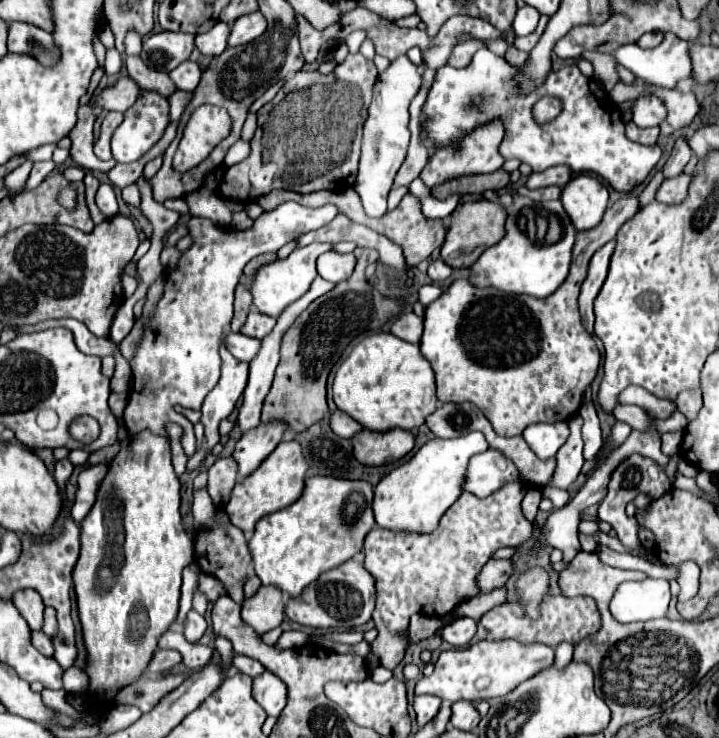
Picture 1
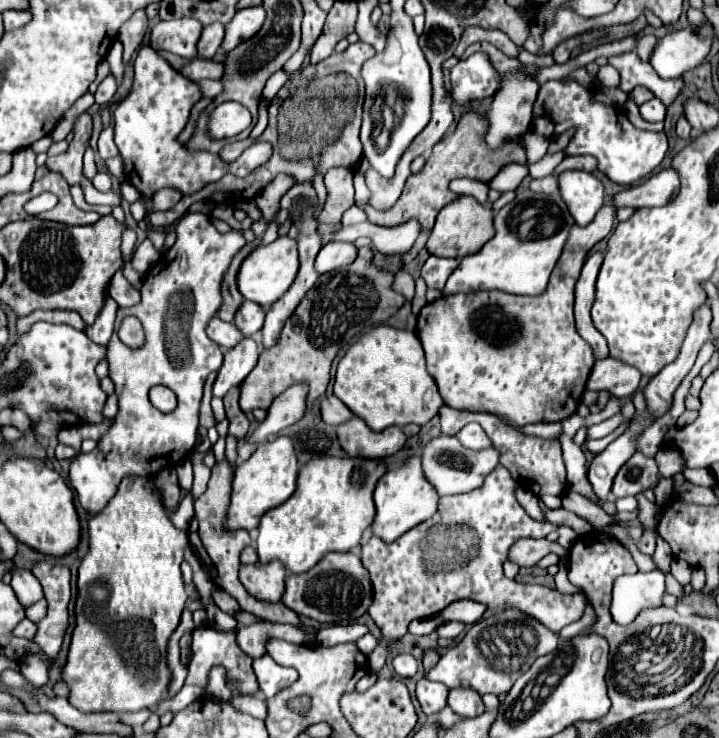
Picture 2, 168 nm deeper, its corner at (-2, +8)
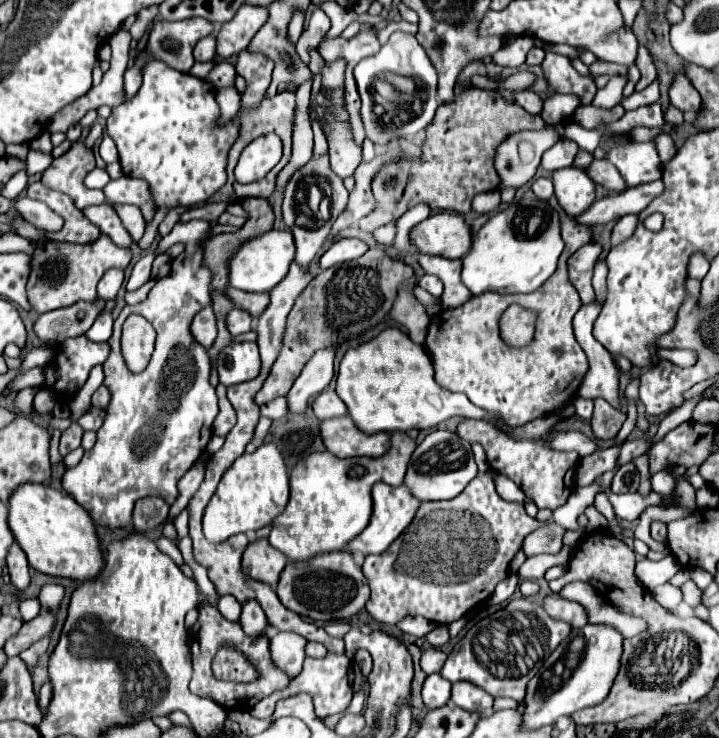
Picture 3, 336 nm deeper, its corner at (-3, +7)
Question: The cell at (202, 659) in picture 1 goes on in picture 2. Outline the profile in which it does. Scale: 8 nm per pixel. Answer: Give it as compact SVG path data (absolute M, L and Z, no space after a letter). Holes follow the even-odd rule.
M200 626L192 632L192 658L188 664L188 678L186 684L196 684L196 686L204 686L206 678L208 678L208 670L216 664L222 664L226 668L226 676L228 680L238 680L240 682L240 690L244 694L256 694L258 692L258 684L256 684L256 676L252 672L252 658L248 658L246 654L242 654L242 650L236 644L236 634L222 634L212 630L210 626Z

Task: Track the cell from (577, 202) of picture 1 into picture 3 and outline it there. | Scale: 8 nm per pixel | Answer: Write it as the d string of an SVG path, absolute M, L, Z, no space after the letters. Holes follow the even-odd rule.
M563 167L553 171L551 179L555 197L569 217L581 215L595 201L595 183L583 169Z

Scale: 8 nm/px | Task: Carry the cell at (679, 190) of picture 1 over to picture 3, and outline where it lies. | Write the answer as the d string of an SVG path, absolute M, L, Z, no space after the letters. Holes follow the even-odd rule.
M651 181L645 185L637 185L627 189L625 193L615 193L609 197L603 197L595 201L587 211L583 211L579 217L575 217L577 223L593 227L593 225L605 225L611 221L621 219L629 213L641 213L657 195L661 195L665 189L663 181Z

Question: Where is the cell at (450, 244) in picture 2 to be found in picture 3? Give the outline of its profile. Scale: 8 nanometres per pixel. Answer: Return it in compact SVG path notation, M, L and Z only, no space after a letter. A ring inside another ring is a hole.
M439 211L409 231L409 241L423 255L461 259L471 247L471 229L459 213Z

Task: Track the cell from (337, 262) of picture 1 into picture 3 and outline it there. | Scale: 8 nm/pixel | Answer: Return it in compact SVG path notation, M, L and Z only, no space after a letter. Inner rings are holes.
M357 237L337 239L337 241L329 247L329 251L321 257L321 269L333 267L333 265L337 265L337 263L353 261L353 259L361 257L367 249L369 249L367 243L363 243L363 241L357 239Z

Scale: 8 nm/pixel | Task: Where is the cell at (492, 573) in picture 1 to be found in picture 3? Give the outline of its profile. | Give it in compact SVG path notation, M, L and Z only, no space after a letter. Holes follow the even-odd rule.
M557 523L541 525L537 531L525 537L523 551L527 557L539 553L559 553L559 549L563 547L563 535L565 535L565 527Z

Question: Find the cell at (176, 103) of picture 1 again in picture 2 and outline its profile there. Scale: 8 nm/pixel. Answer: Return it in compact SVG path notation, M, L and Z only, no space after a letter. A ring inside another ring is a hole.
M200 80L198 86L200 86L200 92L204 98L214 98L222 92L222 84L218 80Z

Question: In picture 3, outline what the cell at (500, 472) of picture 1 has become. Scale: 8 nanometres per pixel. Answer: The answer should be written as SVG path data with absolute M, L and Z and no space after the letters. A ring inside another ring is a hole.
M437 429L429 433L423 439L423 443L413 451L403 485L407 485L411 495L417 497L419 501L441 501L459 495L475 475L477 465L473 459L471 445L451 431Z

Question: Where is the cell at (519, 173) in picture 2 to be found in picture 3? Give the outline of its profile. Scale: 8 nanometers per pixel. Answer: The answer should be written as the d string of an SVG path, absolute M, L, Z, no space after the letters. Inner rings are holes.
M545 125L541 131L517 131L501 143L495 157L495 171L505 187L521 187L533 179L541 155L559 141L559 133L553 125Z

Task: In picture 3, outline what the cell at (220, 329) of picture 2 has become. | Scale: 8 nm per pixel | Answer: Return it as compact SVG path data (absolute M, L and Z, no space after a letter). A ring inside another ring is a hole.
M211 305L201 309L195 315L195 319L191 323L191 333L197 339L197 343L201 343L203 347L211 347L213 345L213 341L217 337L217 321L215 321Z

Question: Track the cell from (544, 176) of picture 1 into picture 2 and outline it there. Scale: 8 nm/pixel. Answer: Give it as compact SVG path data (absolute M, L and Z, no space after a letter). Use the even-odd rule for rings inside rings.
M566 156L554 170L554 176L566 172L566 170L586 170L594 172L596 170L596 158L592 156Z

